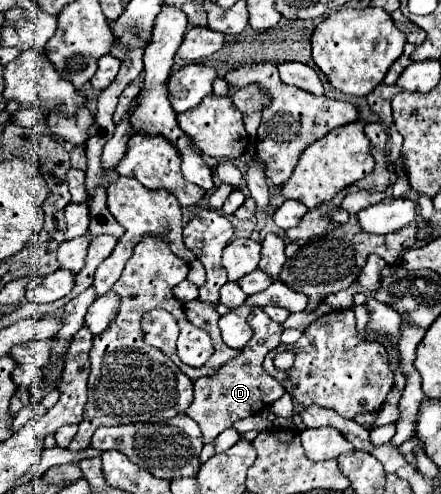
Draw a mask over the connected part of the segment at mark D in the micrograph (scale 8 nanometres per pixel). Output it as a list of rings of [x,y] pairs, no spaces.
[[[252,308],[250,324],[254,328],[254,336],[242,348],[242,352],[232,362],[226,362],[212,378],[202,378],[200,382],[194,382],[194,402],[186,414],[200,424],[204,442],[214,442],[214,438],[228,426],[232,426],[236,420],[262,412],[266,406],[270,406],[286,392],[262,368],[264,356],[280,346],[280,334],[284,328],[272,322],[260,308]]]

